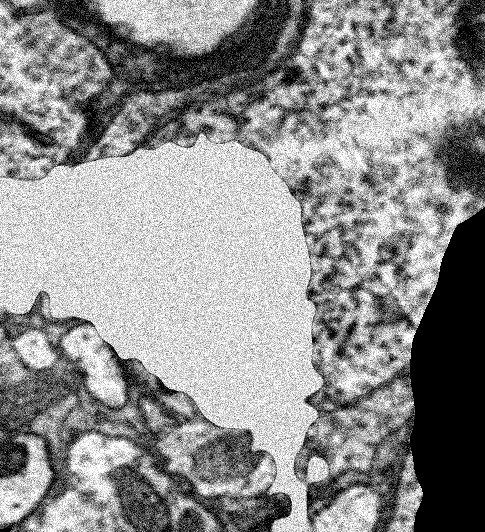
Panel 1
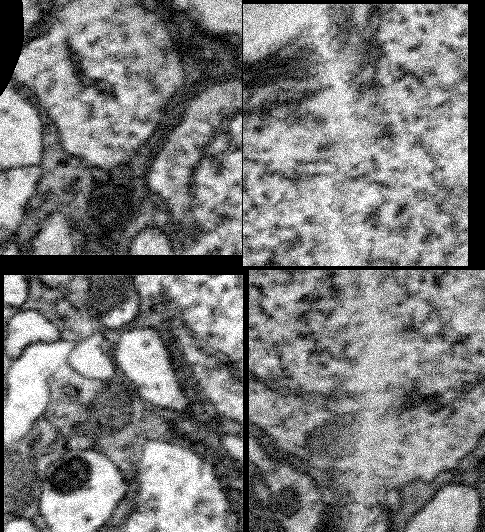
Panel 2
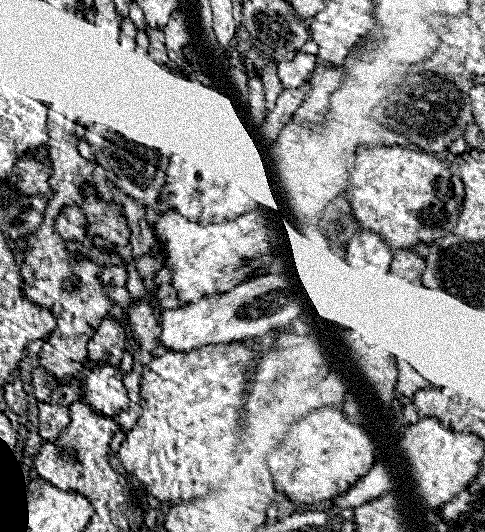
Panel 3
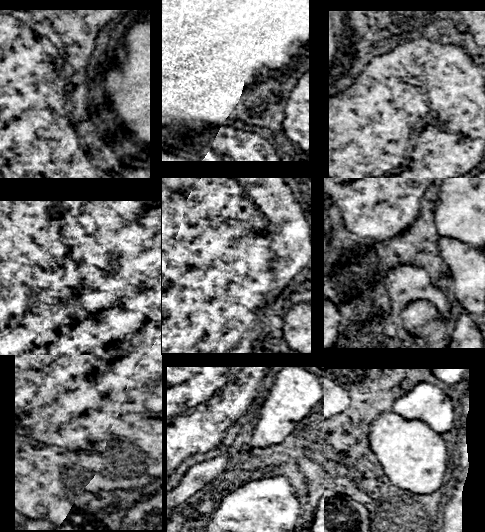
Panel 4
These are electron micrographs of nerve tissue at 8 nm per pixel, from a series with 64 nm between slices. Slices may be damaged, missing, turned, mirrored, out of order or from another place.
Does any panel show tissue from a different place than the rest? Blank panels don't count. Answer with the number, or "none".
3

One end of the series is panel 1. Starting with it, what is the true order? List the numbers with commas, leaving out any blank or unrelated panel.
1, 4, 2

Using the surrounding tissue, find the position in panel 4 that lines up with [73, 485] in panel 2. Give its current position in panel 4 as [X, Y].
[334, 523]

